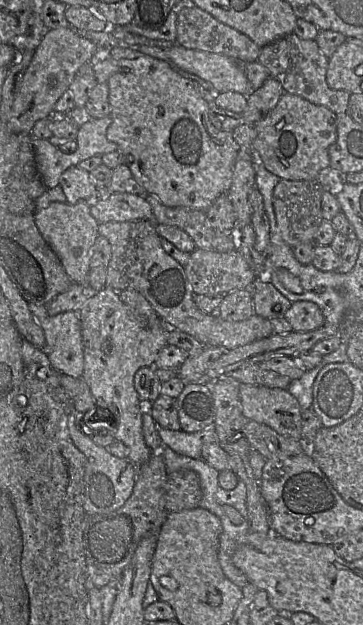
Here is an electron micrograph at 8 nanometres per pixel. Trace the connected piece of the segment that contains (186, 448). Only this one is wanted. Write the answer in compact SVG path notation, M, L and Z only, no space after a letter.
M159 427L160 437L164 447L170 447L176 453L191 457L202 458L202 447L205 443L218 442L214 428L199 432L186 432Z

